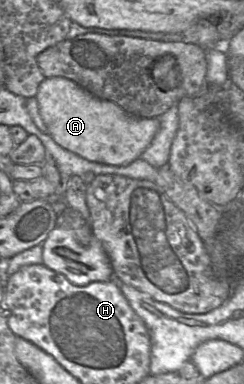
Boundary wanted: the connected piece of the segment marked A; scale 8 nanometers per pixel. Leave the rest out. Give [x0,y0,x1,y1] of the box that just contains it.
[36,77,160,166]

